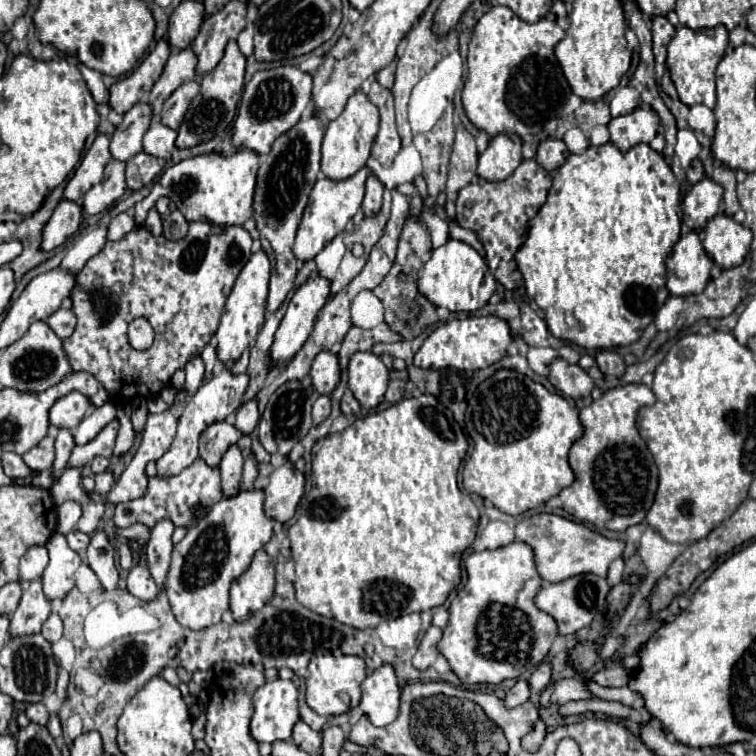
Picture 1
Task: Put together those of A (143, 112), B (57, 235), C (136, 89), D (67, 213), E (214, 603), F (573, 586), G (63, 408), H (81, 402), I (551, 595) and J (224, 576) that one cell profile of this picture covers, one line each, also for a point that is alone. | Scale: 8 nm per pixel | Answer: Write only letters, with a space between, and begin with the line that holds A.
A
B D
C
E J
F I
G H

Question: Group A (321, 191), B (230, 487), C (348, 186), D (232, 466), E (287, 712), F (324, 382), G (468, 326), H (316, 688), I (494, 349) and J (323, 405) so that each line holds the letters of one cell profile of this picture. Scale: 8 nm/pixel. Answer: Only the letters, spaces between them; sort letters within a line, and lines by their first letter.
A C
B D
E
F
G I
H
J

